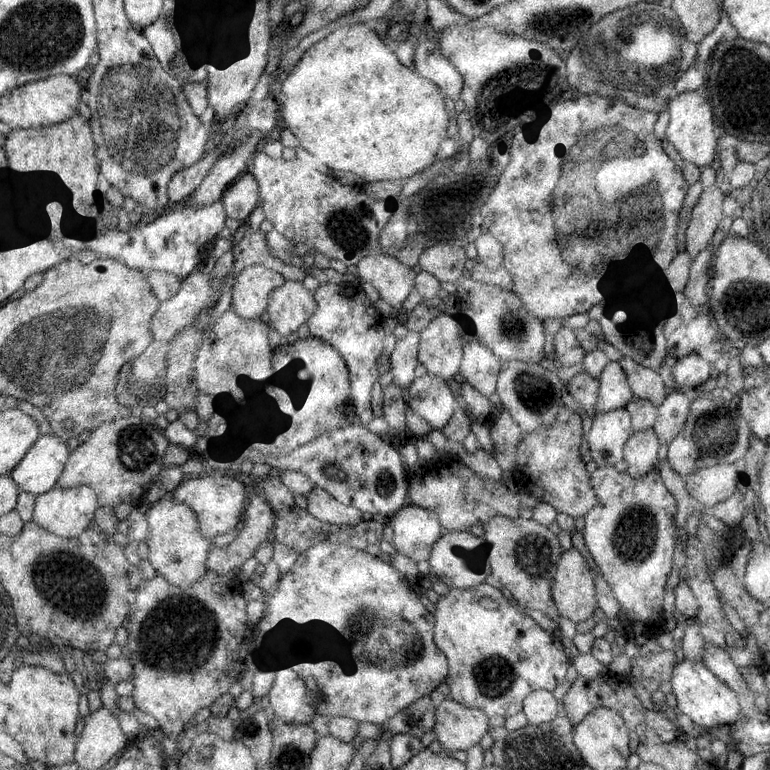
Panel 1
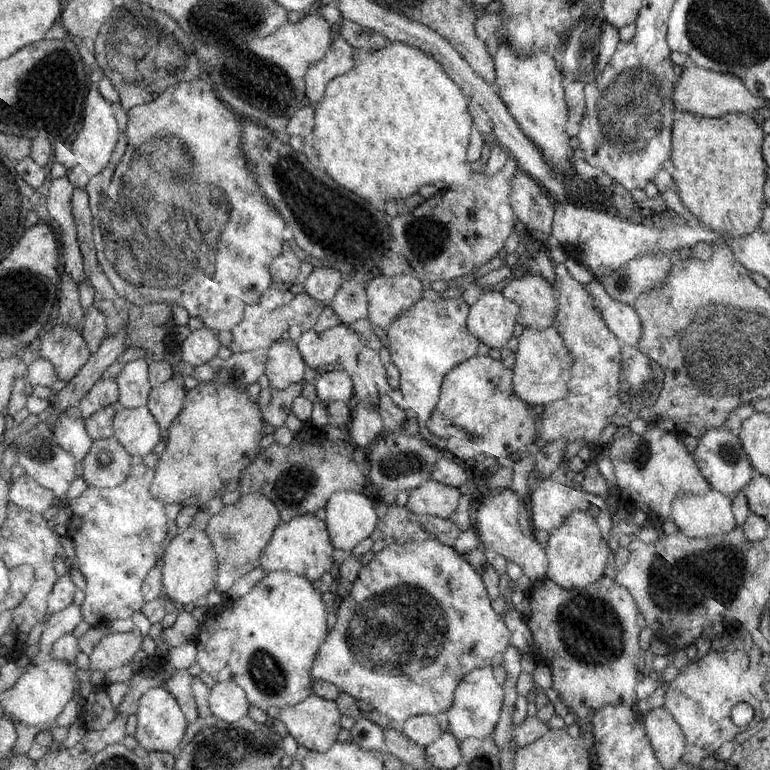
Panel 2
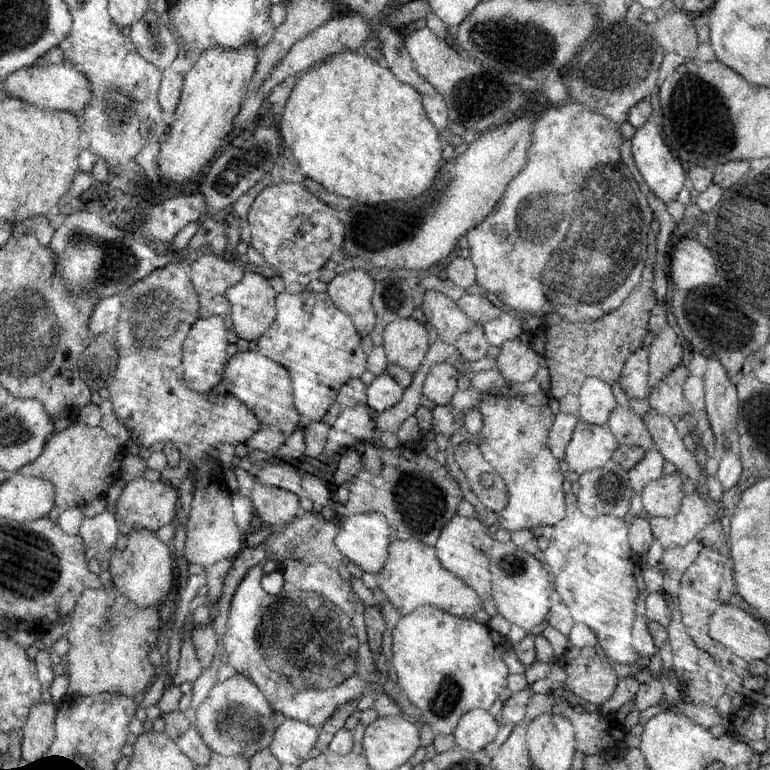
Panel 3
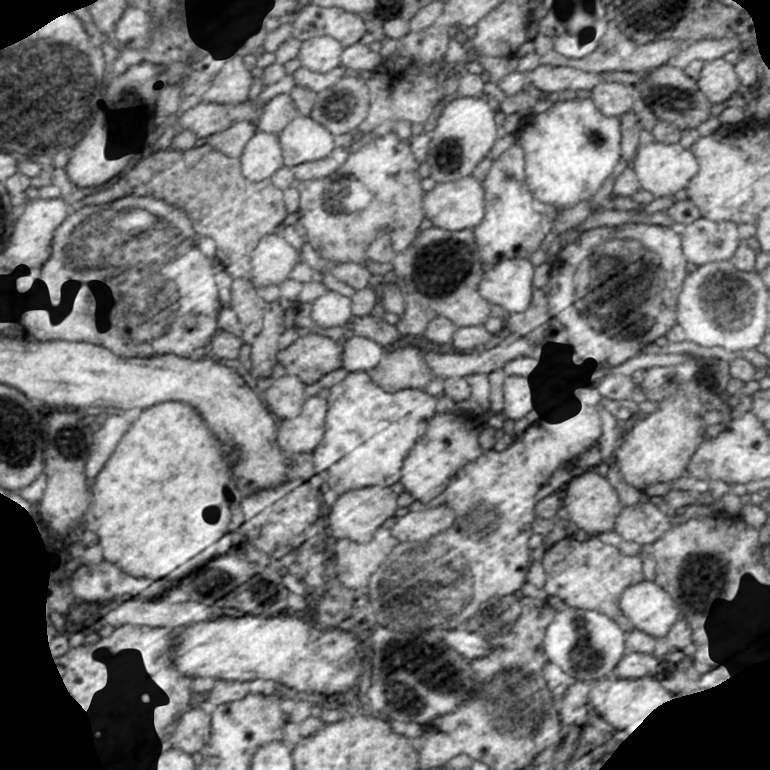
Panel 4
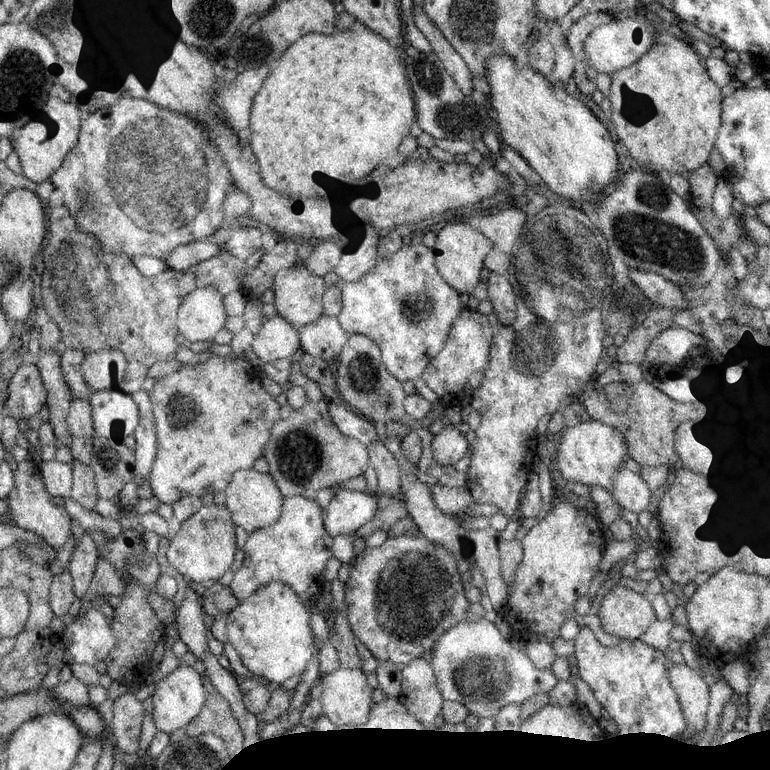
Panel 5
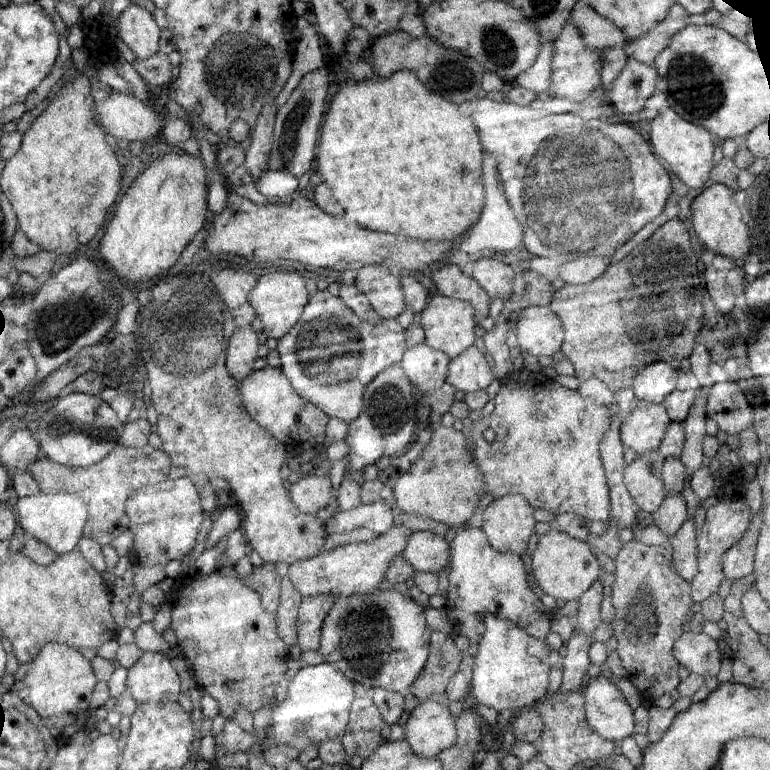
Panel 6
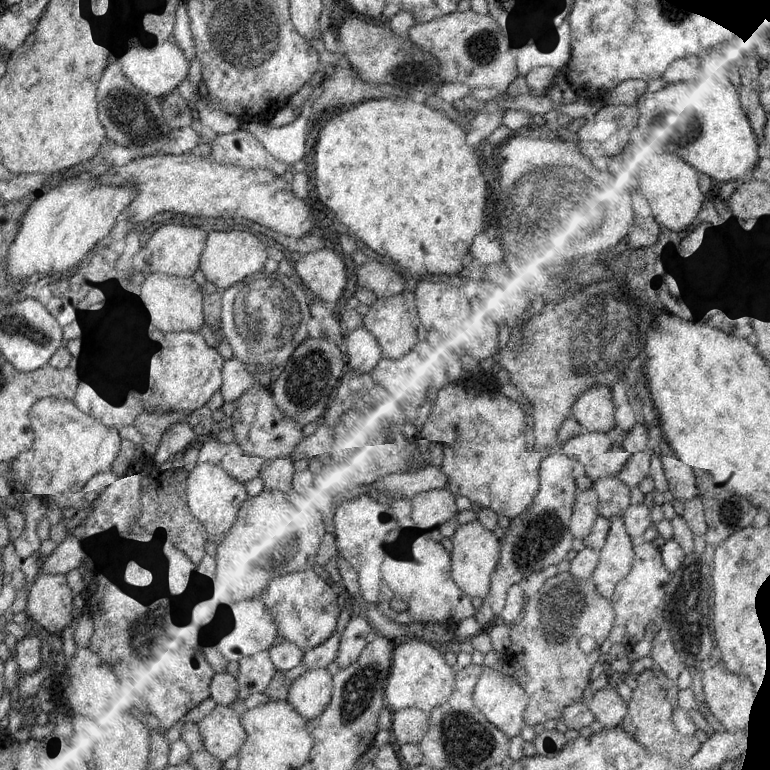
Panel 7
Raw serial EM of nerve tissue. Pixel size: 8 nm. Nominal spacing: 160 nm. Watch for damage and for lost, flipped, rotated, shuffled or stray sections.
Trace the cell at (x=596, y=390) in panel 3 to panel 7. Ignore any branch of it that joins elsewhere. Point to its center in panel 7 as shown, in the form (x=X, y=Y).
(x=595, y=410)

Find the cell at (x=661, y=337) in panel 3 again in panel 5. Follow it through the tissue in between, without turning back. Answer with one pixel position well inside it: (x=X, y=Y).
(x=58, y=398)

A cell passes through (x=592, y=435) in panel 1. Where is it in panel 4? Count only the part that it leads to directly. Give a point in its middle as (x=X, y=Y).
(x=303, y=138)

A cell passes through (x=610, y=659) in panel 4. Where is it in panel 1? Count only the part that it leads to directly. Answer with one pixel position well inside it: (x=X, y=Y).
(x=40, y=470)

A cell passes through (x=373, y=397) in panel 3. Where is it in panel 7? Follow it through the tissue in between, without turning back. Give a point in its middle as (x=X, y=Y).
(x=364, y=353)

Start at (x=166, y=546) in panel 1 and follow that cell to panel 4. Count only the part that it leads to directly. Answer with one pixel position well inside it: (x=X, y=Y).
(x=657, y=449)

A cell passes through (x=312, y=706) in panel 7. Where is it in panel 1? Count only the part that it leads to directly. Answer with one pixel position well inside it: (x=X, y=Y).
(x=458, y=726)

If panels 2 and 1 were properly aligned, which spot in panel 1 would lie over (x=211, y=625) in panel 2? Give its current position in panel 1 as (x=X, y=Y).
(x=552, y=637)

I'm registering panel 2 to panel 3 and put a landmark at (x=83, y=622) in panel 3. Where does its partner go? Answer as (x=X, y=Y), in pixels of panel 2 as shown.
(x=627, y=628)

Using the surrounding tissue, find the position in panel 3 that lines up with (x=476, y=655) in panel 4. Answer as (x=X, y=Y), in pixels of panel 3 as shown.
(x=67, y=328)

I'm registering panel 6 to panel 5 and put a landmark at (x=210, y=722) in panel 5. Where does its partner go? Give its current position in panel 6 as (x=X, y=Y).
(x=577, y=743)

